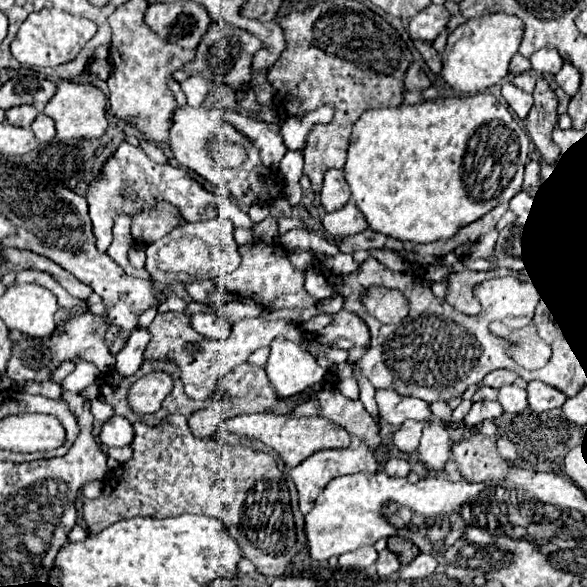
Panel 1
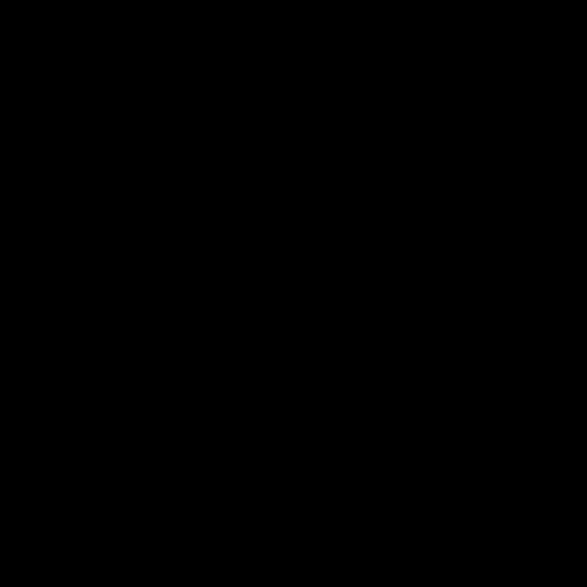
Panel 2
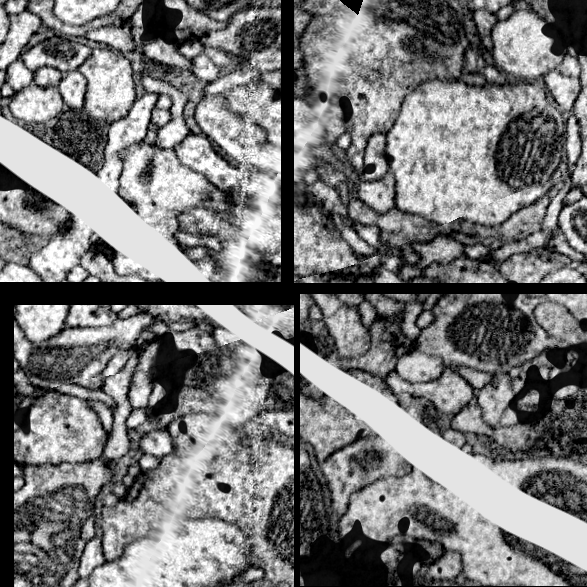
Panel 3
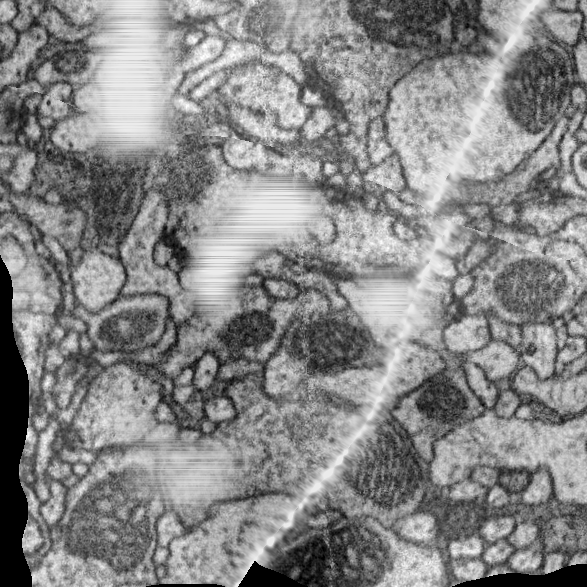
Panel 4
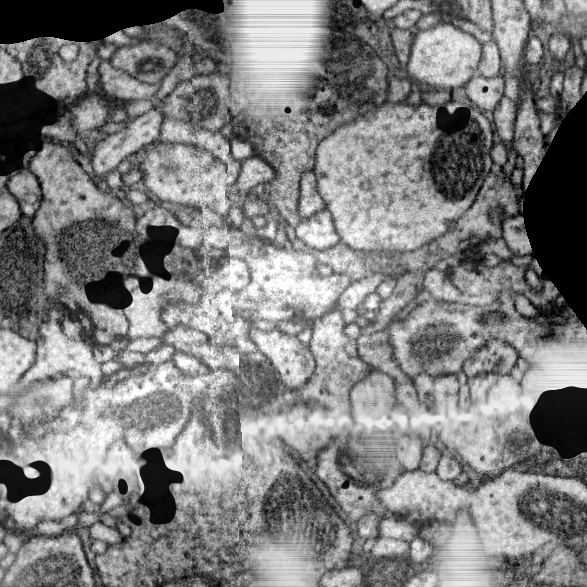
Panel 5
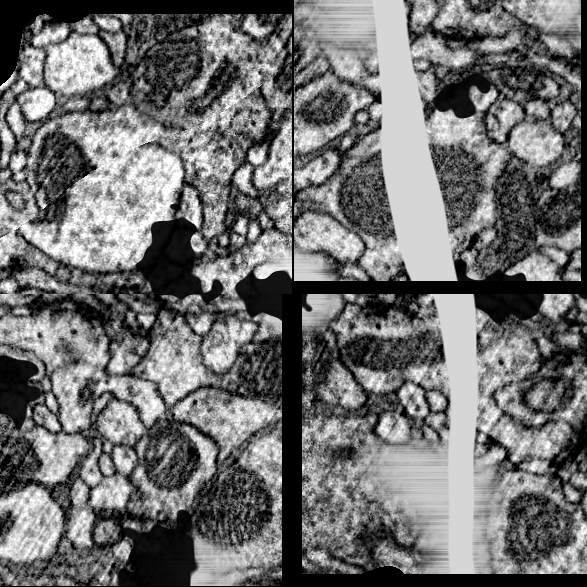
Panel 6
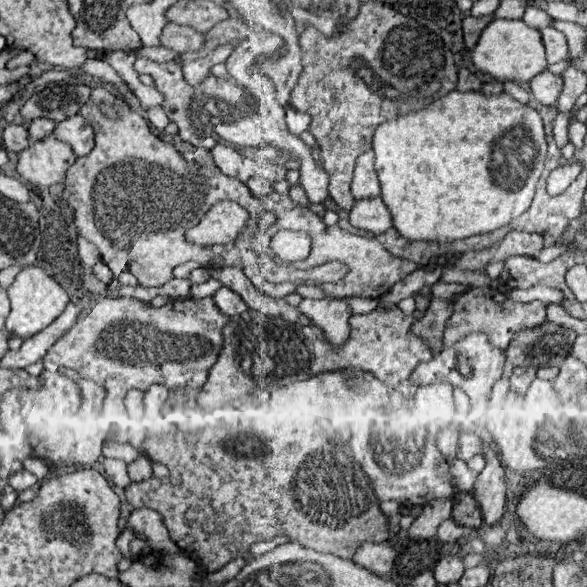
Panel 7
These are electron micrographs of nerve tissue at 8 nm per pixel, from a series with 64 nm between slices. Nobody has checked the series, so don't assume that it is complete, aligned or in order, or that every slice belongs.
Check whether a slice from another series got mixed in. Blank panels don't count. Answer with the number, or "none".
none

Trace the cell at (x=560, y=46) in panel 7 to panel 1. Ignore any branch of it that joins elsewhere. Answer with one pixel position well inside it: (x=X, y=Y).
(x=526, y=82)

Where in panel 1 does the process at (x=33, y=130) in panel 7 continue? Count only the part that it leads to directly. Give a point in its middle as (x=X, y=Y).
(x=22, y=116)

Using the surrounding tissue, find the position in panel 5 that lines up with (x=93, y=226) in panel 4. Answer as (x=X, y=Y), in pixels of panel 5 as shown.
(x=5, y=305)

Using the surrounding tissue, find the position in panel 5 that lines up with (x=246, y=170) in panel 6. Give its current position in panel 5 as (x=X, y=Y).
(x=248, y=163)

